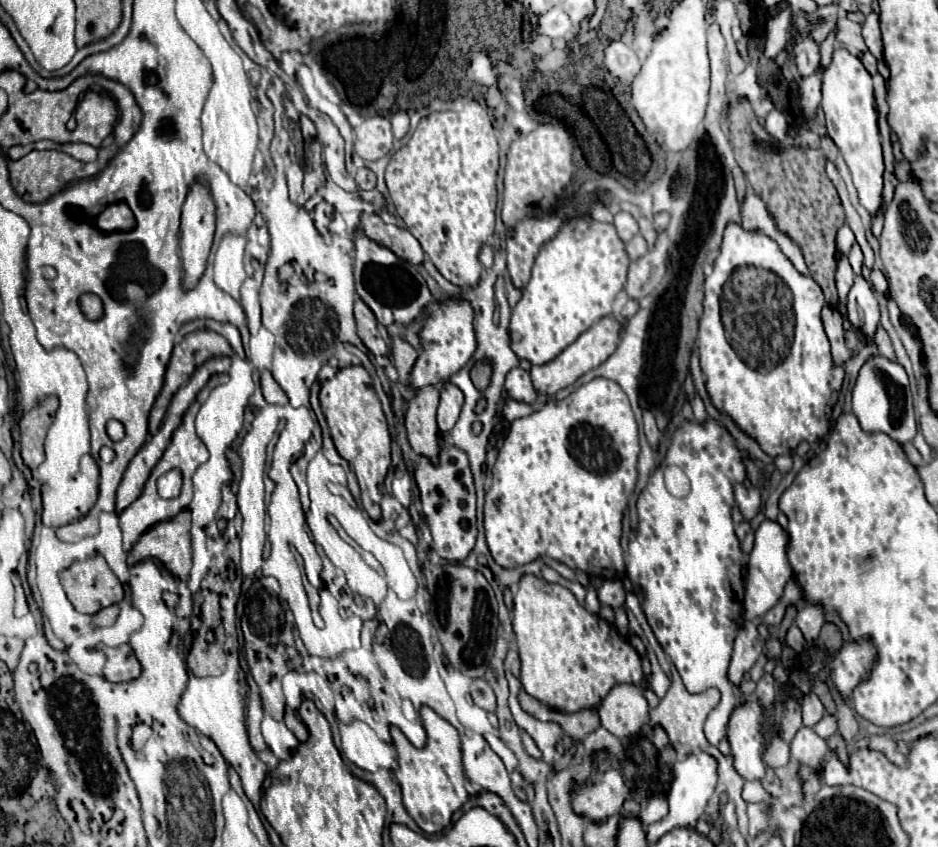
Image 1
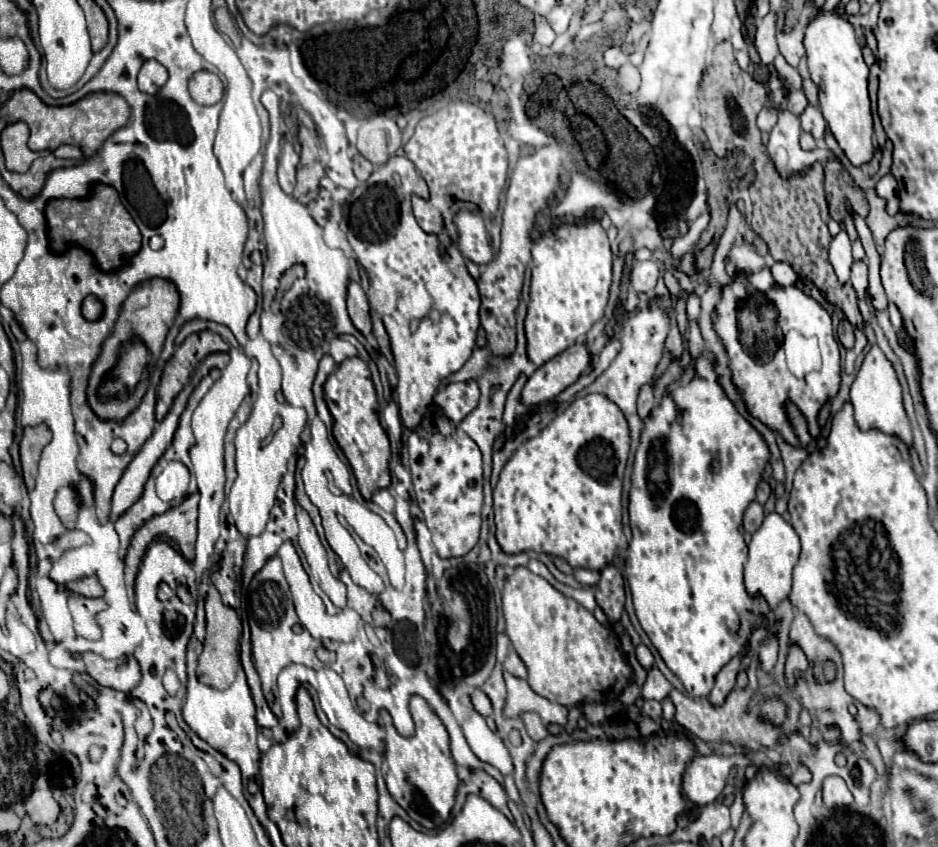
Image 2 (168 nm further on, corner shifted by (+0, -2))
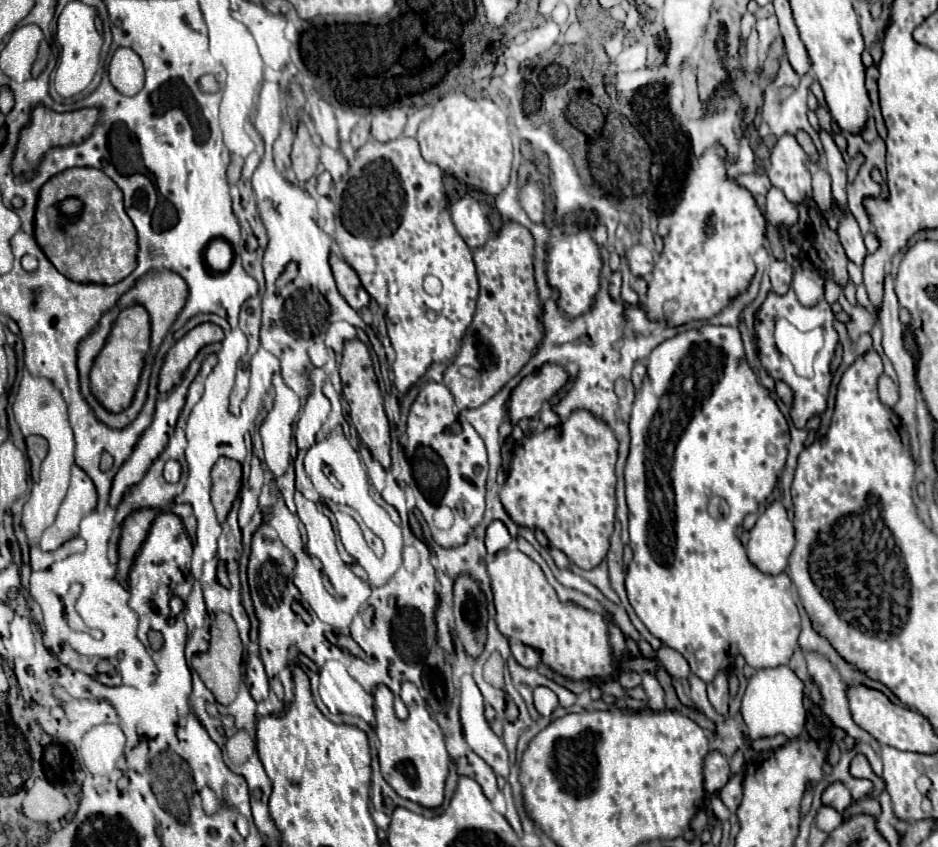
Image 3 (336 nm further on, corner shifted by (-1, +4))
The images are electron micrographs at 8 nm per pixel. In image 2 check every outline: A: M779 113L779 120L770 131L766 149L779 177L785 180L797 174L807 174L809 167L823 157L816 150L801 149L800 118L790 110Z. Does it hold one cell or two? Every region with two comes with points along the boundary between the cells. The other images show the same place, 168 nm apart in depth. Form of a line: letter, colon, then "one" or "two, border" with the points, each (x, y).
A: one

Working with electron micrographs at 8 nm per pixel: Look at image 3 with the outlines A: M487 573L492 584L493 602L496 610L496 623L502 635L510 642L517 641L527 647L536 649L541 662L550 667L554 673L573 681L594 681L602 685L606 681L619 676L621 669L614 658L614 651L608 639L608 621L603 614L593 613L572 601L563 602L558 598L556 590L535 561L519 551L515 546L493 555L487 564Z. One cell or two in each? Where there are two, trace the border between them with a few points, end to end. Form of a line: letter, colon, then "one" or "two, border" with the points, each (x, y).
A: one

